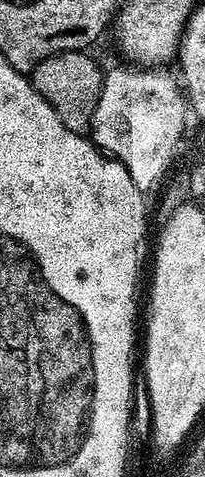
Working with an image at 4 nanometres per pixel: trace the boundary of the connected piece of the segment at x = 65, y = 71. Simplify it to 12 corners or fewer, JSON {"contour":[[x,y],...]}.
{"contour":[[76,49],[43,59],[33,86],[69,129],[90,128],[103,69]]}

